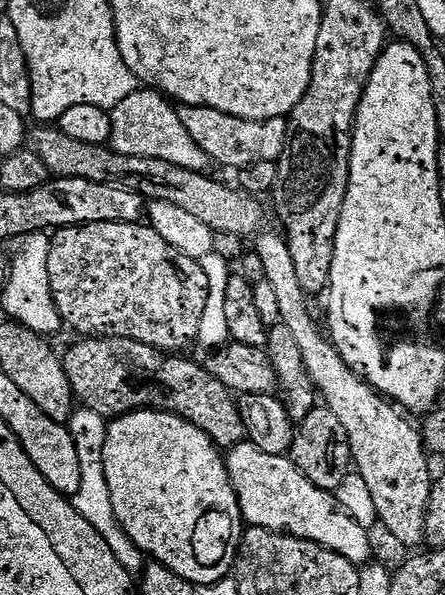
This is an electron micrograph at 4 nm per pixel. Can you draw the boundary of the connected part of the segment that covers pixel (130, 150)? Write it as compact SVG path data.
M145 86L128 94L128 98L124 98L124 102L120 102L110 112L108 144L120 154L136 158L160 158L164 162L172 162L172 166L184 166L184 170L206 172L212 164L208 154L204 154L204 150L192 142L188 130L184 130L175 105L161 92Z

